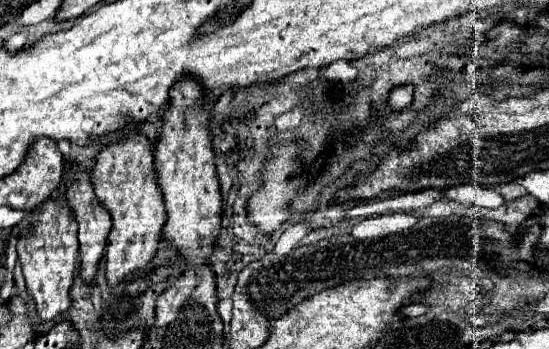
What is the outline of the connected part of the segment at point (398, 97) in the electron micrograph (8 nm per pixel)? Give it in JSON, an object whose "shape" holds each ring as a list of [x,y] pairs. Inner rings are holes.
{"shape":[[[396,86],[388,94],[388,106],[390,106],[390,110],[396,110],[396,112],[408,108],[412,104],[412,100],[414,100],[412,86]]]}

